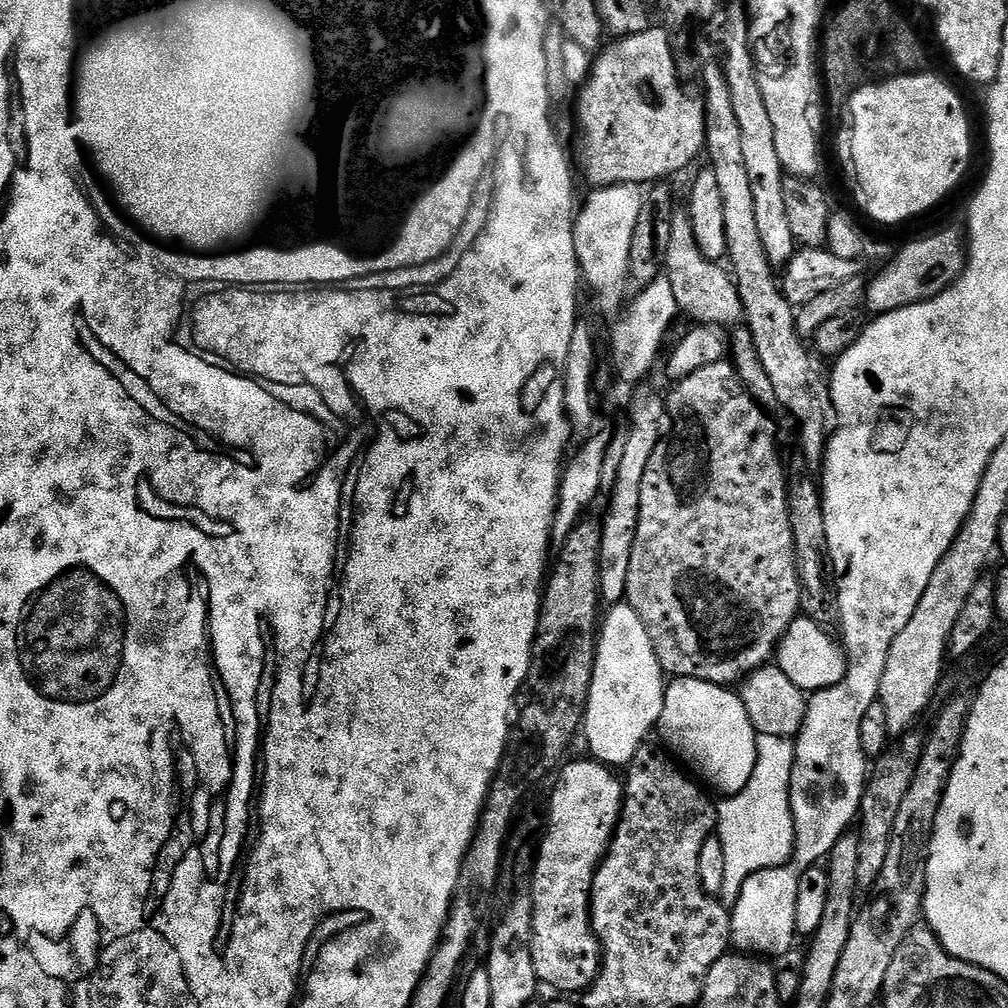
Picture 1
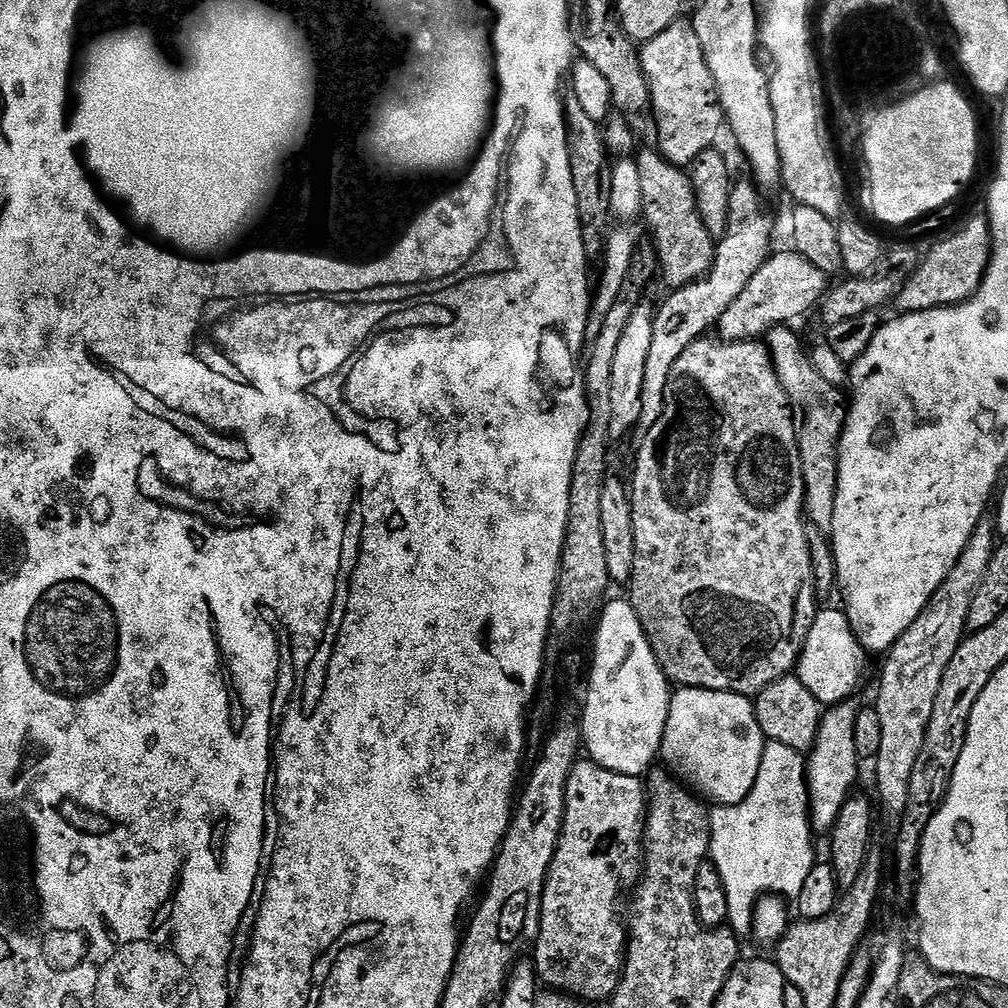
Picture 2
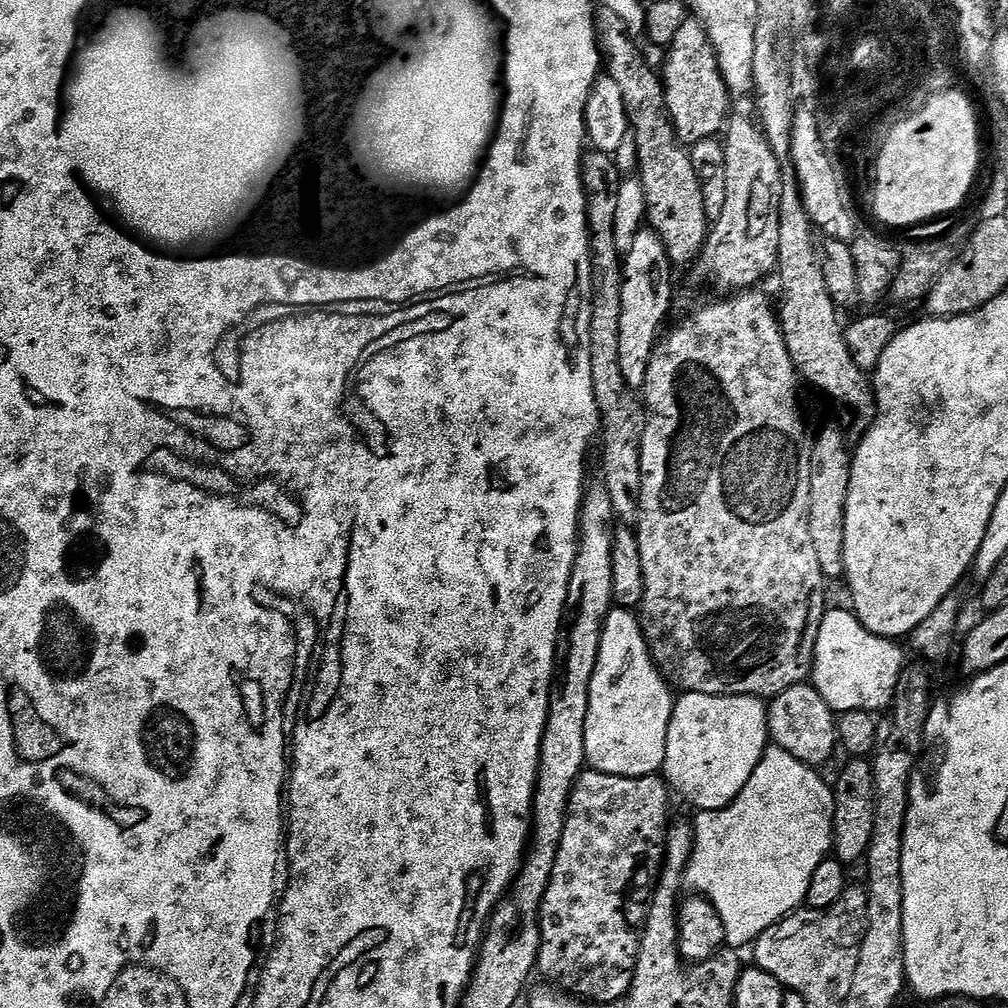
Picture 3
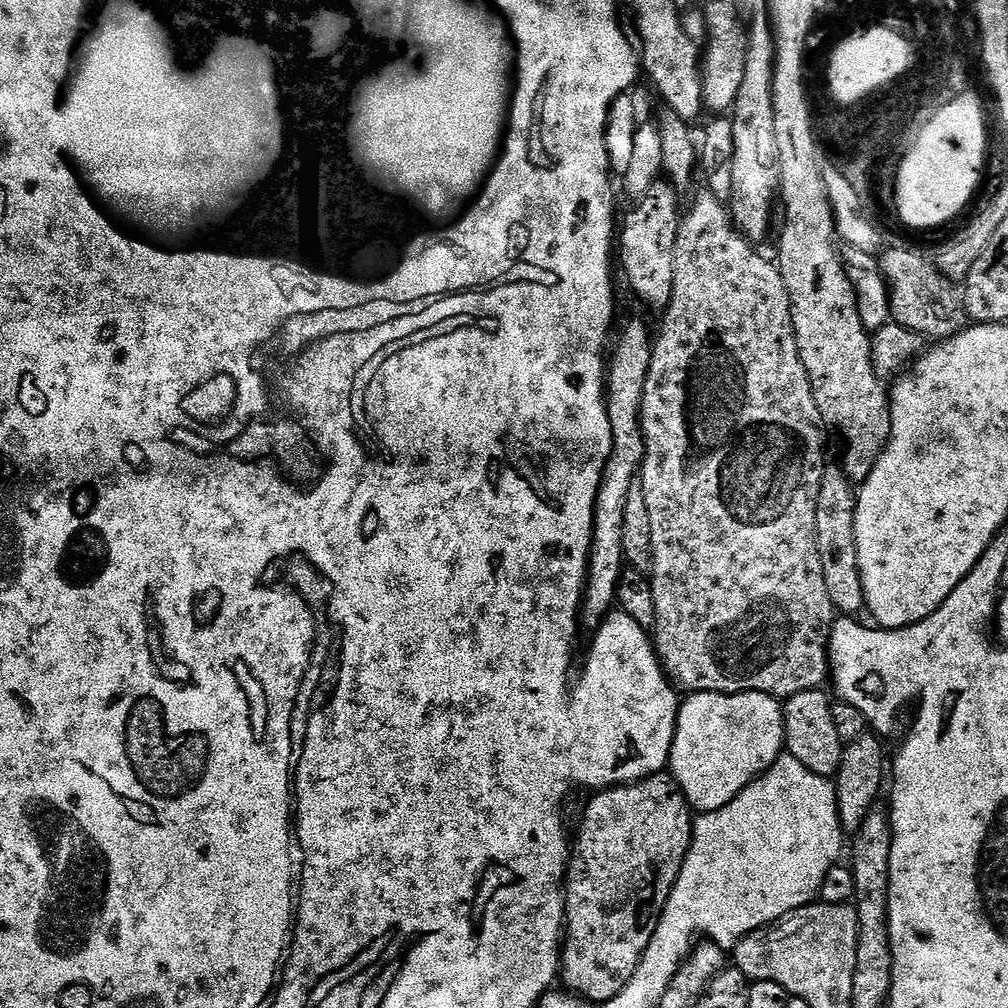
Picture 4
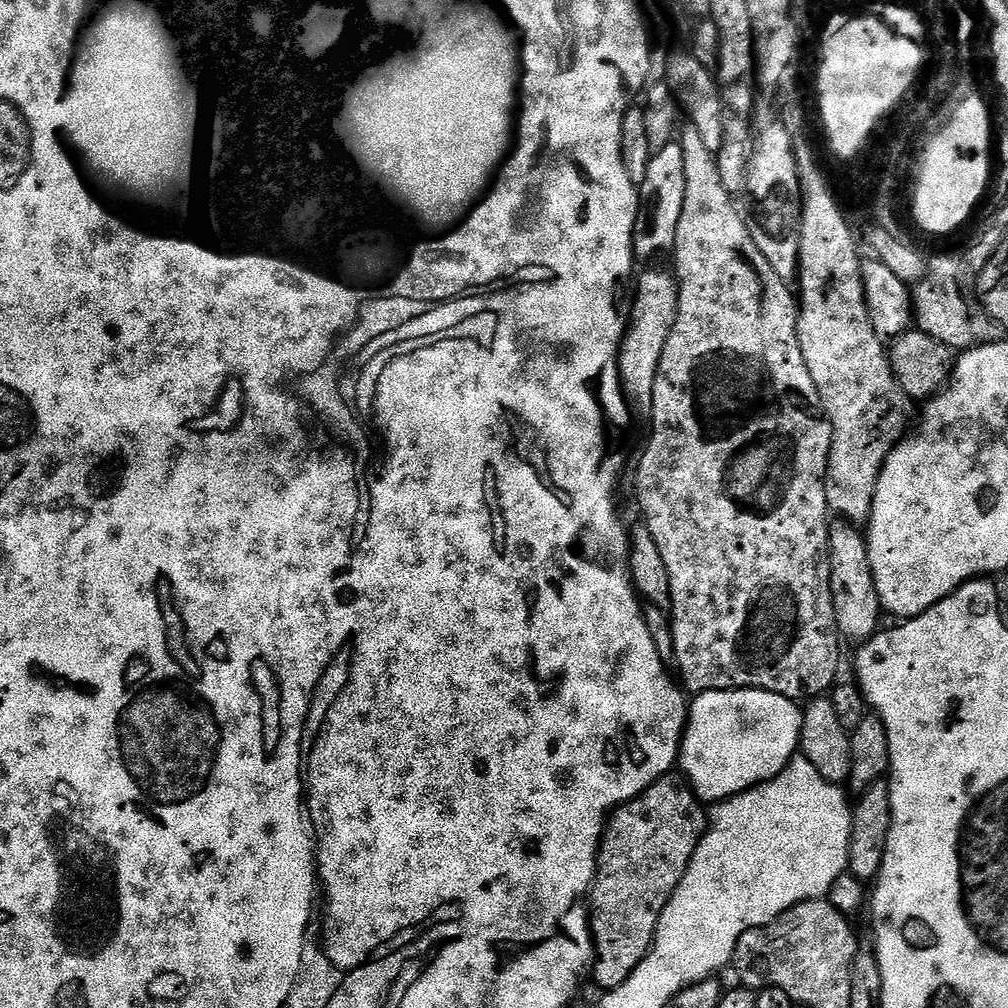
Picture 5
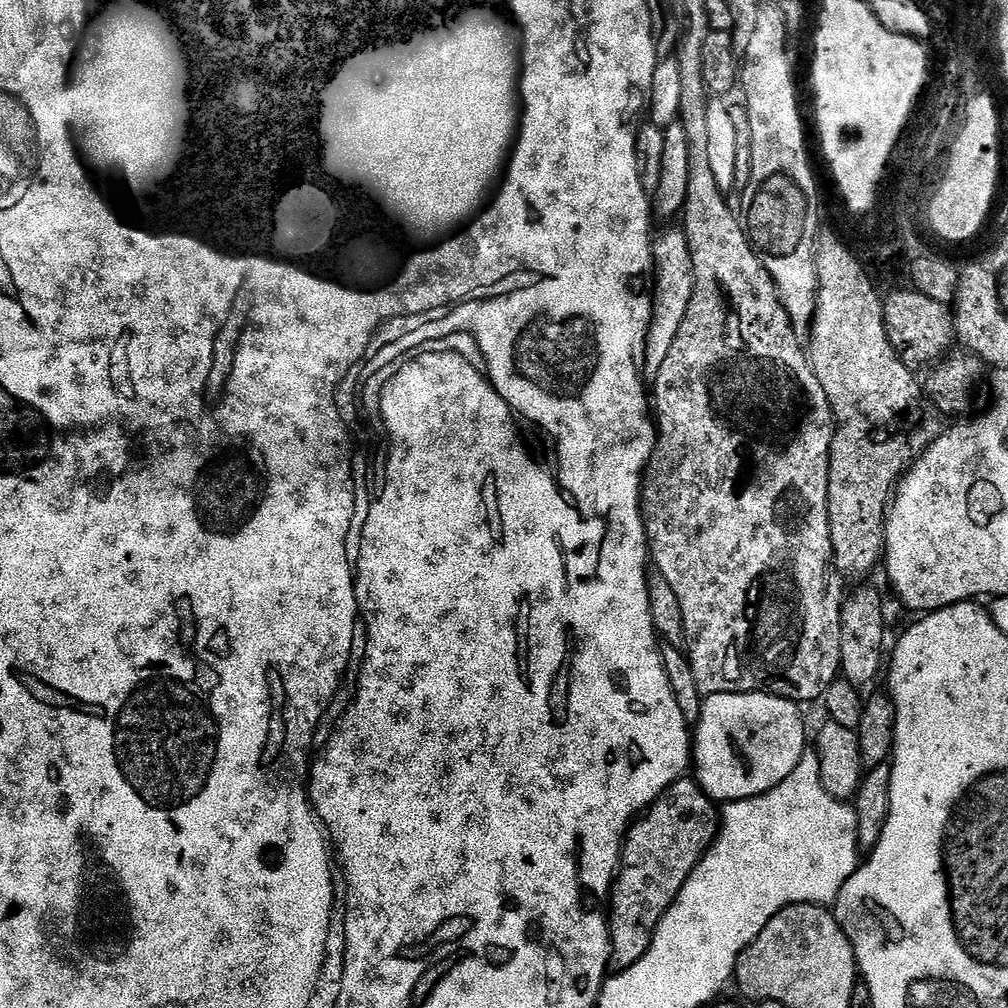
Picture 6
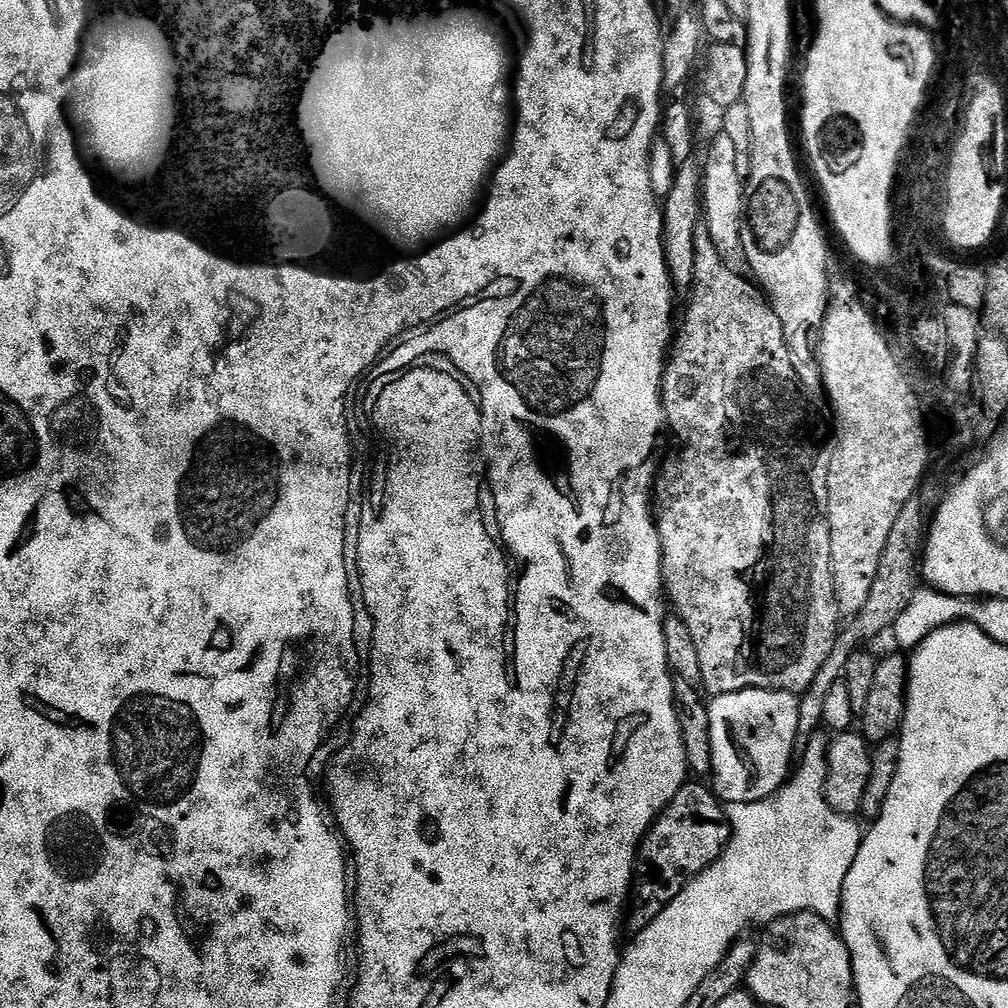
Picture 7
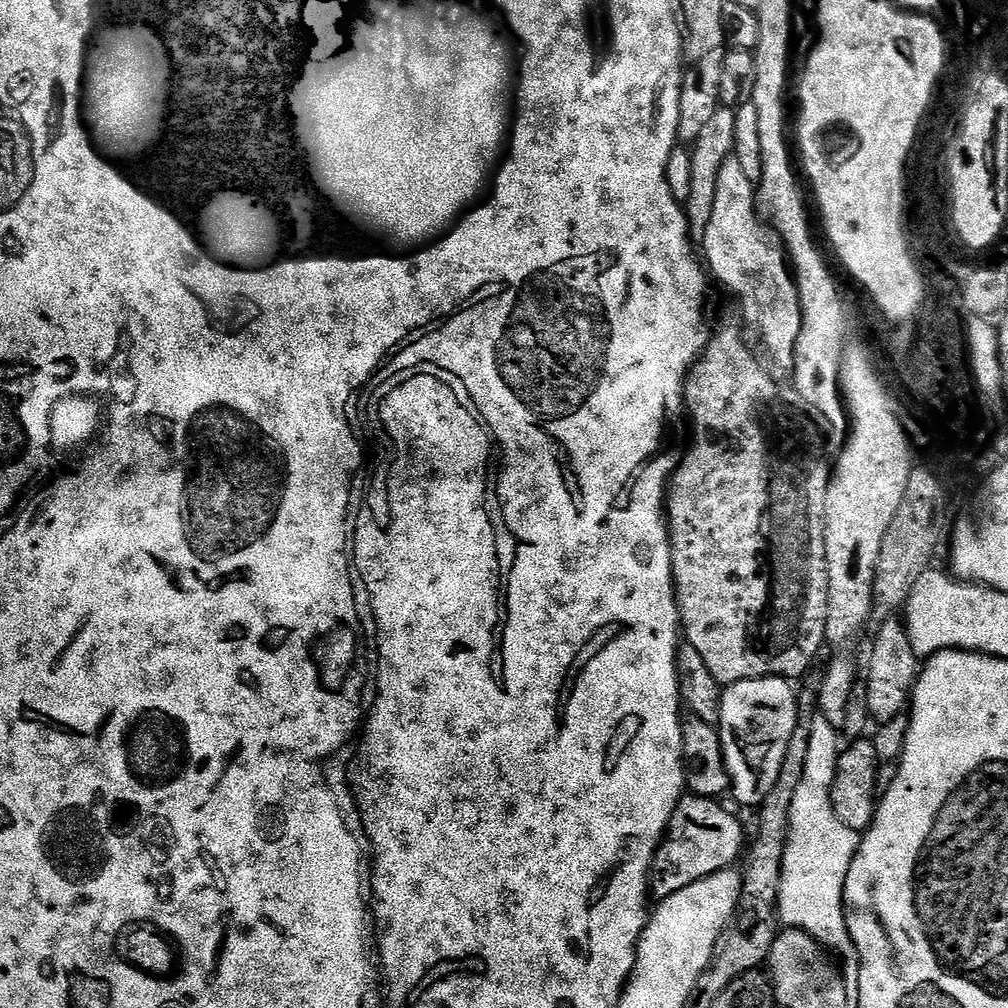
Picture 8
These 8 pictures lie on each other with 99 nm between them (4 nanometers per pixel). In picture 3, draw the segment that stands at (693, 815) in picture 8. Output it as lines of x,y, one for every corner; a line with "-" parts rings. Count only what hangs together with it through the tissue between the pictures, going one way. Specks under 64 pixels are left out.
585,770
576,779
576,785
572,788
572,796
568,799
568,817
560,849
554,858
554,870
550,874
550,882
546,886
544,900
540,903
540,953
536,959
536,967
539,975
544,975
541,977
547,983
596,1006
597,1004
612,1004
615,1000
616,1003
623,1001
624,997
628,995
640,953
641,925
646,920
646,906
651,905
652,898
656,894
656,885
660,883
660,872
664,868
670,827
668,792
670,796
669,785
660,774
655,776
615,776
605,772

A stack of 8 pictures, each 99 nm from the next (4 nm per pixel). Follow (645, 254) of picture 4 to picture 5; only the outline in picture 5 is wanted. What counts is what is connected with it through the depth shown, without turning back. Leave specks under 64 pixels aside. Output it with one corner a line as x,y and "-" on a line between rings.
677,141
657,149
647,164
646,178
638,187
639,214
636,216
635,234
632,238
633,255
640,261
648,260
675,245
678,221
682,216
686,194
686,170
682,148

